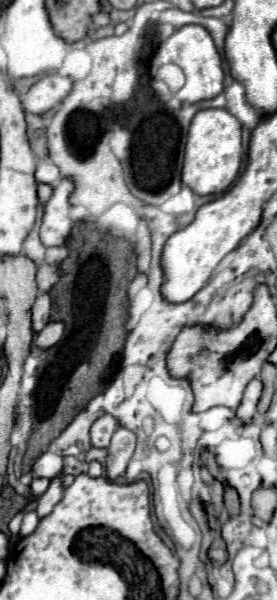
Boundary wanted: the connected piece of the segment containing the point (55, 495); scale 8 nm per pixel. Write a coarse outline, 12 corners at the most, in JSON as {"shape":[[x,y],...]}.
{"shape":[[62,476],[50,482],[36,506],[40,518],[48,516],[62,498]]}

